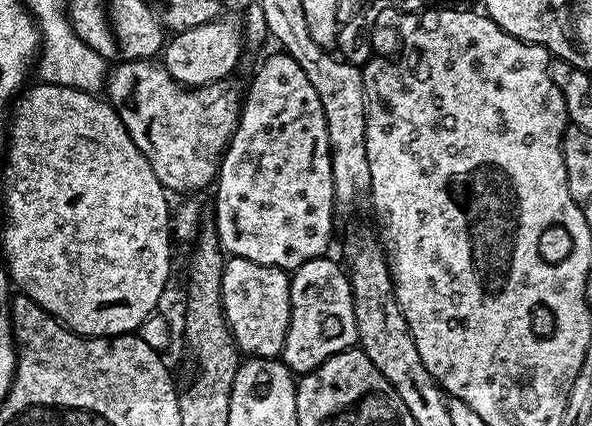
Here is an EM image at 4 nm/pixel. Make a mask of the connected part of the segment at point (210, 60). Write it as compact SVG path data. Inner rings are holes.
M221 17L213 23L198 25L198 29L173 34L162 52L162 66L186 87L207 87L214 81L229 78L239 65L240 54L245 53L246 46L241 28L227 23L226 19Z

